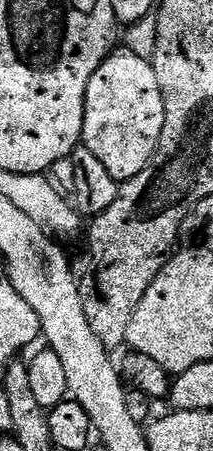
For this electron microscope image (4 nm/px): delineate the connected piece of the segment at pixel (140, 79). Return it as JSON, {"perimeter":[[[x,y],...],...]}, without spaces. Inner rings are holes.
{"perimeter":[[[139,54],[126,55],[112,55],[104,63],[98,79],[91,80],[87,87],[81,141],[82,147],[86,151],[92,152],[97,158],[97,162],[101,162],[101,166],[105,166],[105,170],[109,170],[111,177],[120,182],[132,181],[148,171],[149,165],[159,151],[159,139],[165,126],[165,98],[161,94],[161,86],[157,82],[154,63]]]}

